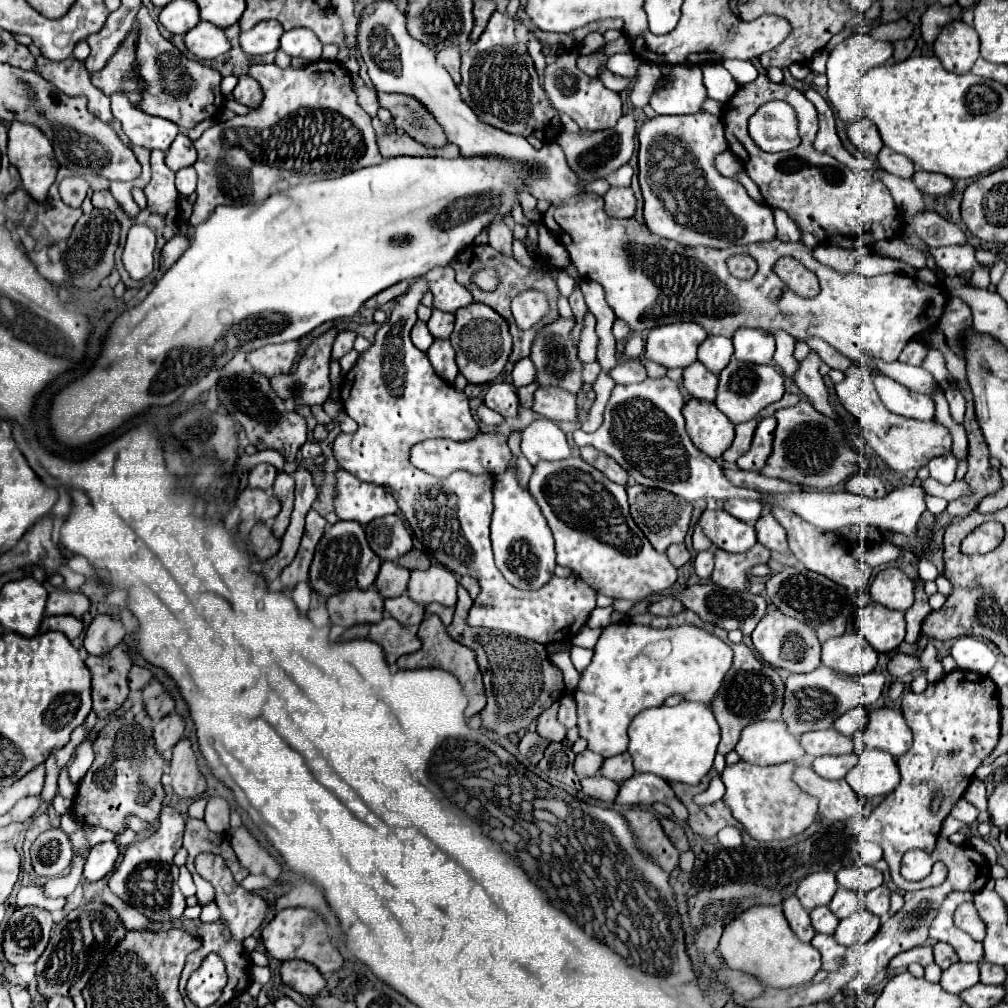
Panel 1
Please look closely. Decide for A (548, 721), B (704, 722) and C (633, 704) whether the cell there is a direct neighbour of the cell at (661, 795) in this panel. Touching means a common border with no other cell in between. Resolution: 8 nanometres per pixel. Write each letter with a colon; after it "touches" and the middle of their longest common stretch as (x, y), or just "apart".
A: apart
B: touches (653, 773)
C: apart

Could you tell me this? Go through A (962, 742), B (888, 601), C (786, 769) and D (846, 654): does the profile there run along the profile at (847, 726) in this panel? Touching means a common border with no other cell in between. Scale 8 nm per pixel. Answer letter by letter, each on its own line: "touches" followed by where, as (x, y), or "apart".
A: apart
B: apart
C: apart
D: apart

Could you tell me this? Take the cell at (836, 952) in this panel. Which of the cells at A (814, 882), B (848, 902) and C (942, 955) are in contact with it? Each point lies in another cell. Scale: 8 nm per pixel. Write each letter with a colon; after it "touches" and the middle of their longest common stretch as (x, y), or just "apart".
A: apart
B: apart
C: apart

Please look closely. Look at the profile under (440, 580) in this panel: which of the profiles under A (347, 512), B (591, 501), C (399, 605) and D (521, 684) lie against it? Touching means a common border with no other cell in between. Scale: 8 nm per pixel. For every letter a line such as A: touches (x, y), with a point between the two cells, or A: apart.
A: apart
B: apart
C: touches (414, 599)
D: touches (457, 595)

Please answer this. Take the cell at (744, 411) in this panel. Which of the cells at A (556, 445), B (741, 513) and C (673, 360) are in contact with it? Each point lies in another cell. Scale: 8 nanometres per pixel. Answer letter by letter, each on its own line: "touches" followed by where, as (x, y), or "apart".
A: apart
B: apart
C: apart

